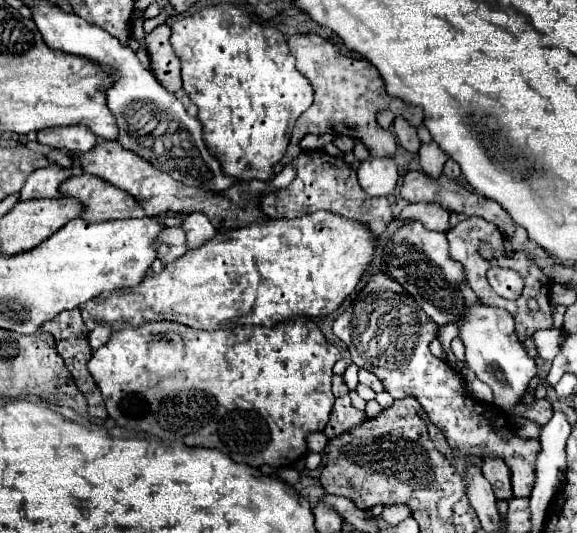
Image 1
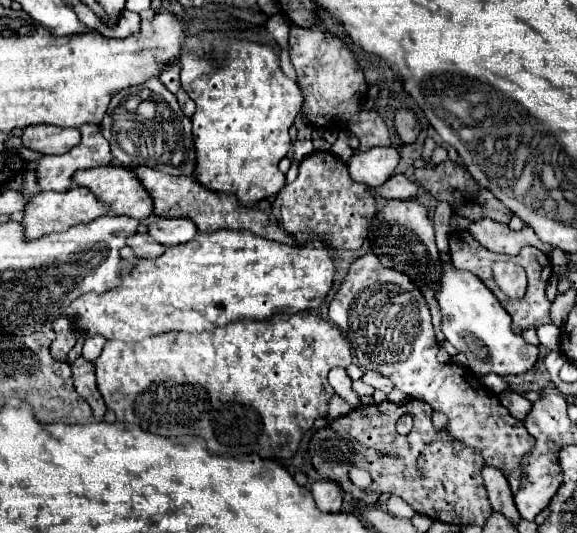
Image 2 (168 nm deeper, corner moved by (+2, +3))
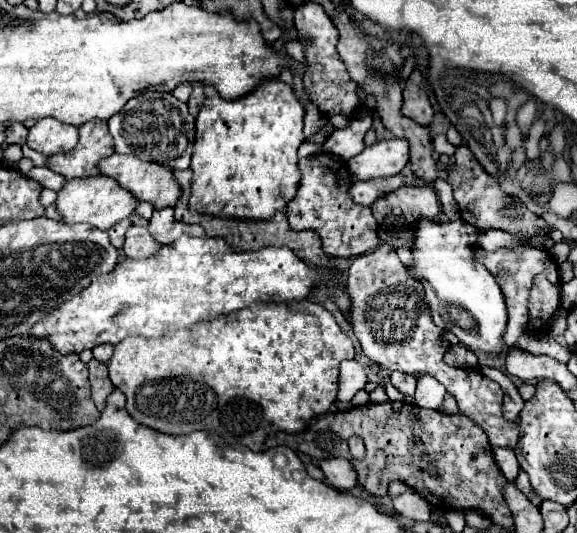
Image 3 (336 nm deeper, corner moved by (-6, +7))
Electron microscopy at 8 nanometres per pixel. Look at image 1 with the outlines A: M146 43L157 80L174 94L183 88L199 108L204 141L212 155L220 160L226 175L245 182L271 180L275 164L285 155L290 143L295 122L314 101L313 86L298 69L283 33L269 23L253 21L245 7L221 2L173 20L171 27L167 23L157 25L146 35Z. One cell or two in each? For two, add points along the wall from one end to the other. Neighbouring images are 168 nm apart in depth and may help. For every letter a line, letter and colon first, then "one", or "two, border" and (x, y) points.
A: two, border (170, 27), (169, 41), (172, 51), (179, 60), (182, 87)

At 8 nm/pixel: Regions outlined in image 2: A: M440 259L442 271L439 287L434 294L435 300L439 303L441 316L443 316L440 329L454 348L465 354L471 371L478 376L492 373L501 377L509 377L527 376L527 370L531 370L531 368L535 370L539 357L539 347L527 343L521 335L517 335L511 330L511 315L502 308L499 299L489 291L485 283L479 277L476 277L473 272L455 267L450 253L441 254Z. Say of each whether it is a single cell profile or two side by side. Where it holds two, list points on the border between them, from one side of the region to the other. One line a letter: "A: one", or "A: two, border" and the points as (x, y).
A: one

